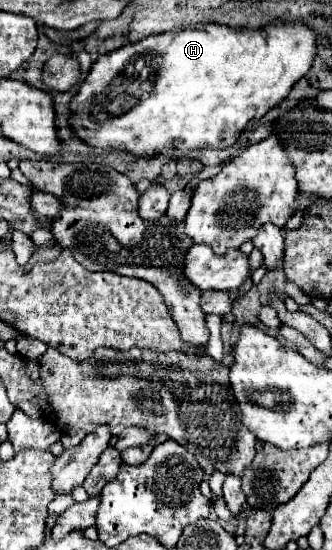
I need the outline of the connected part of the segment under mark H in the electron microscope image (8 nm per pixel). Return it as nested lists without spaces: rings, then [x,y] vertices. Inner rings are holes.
[[[202,24],[202,28],[156,34],[104,54],[92,64],[86,80],[70,100],[72,116],[68,124],[76,138],[90,146],[120,150],[138,158],[166,154],[172,148],[224,150],[238,142],[250,122],[260,120],[290,94],[294,82],[310,70],[314,56],[314,32],[302,28],[302,24],[274,24],[274,28],[262,32]]]

